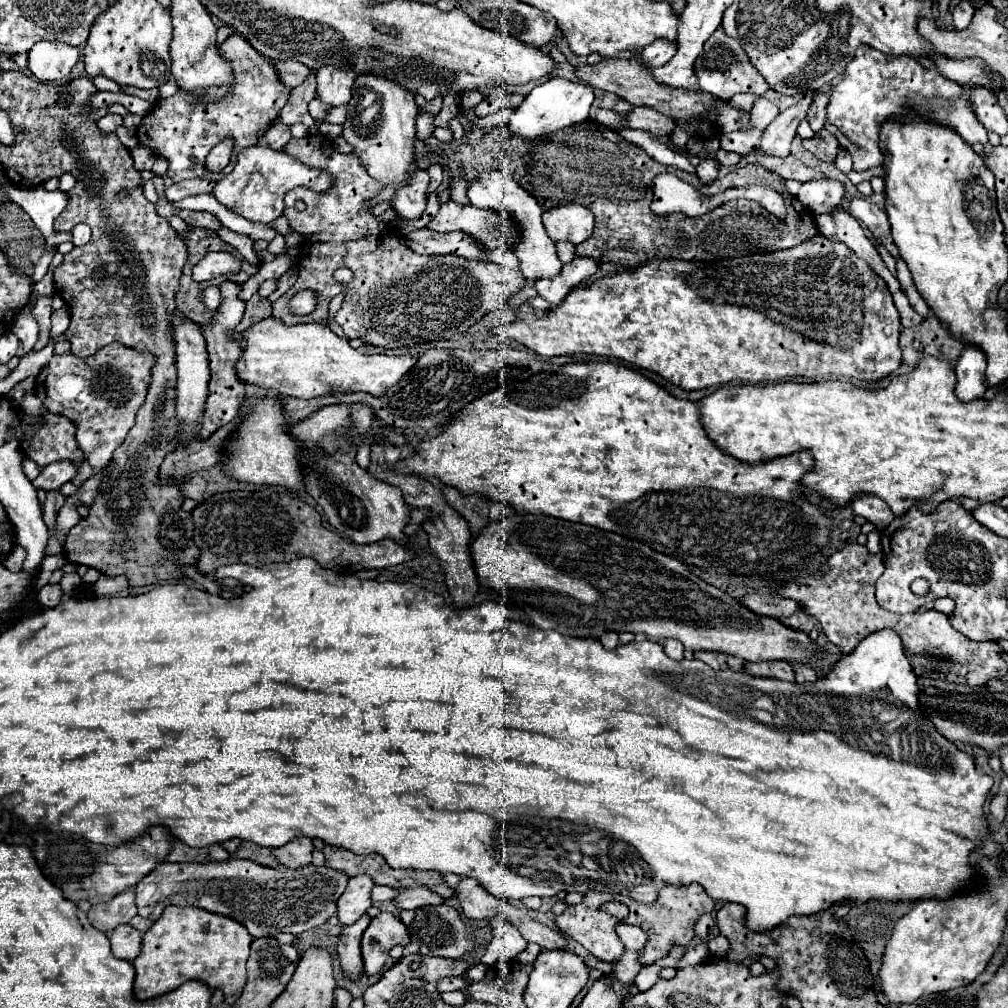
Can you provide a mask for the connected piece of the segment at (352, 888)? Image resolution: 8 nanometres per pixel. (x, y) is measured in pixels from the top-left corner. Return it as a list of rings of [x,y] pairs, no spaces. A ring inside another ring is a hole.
[[[356,875],[348,881],[346,891],[342,893],[342,897],[336,901],[336,917],[342,925],[352,925],[356,923],[366,909],[372,905],[370,899],[370,889],[372,889],[372,879],[368,879],[368,875]]]

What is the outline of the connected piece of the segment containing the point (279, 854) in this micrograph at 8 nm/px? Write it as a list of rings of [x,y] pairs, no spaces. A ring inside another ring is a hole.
[[[296,837],[294,841],[286,843],[280,849],[272,849],[276,861],[288,869],[300,869],[312,863],[312,839]]]

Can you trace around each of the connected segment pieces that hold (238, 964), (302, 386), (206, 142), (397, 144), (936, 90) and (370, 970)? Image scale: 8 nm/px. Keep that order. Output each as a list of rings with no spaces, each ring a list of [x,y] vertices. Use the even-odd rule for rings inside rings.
[[[166,907],[160,919],[144,933],[142,953],[134,959],[134,997],[154,999],[178,989],[186,981],[200,981],[210,989],[220,989],[224,1001],[234,1005],[246,983],[246,959],[252,937],[234,919],[198,911],[196,907]]]
[[[268,317],[242,333],[246,347],[236,363],[236,373],[242,383],[272,389],[284,397],[310,399],[330,391],[366,391],[370,395],[384,395],[388,387],[398,383],[402,375],[416,363],[410,355],[362,355],[350,347],[348,339],[338,337],[326,321],[286,325],[280,319]]]
[[[232,35],[228,37],[228,41],[222,45],[220,51],[232,63],[232,75],[234,75],[234,89],[230,89],[226,97],[212,103],[204,103],[204,101],[196,101],[192,95],[186,97],[186,91],[178,89],[176,95],[156,101],[154,109],[138,125],[138,133],[136,133],[138,141],[148,149],[152,149],[152,153],[168,159],[170,167],[166,175],[174,183],[194,177],[220,181],[224,175],[228,175],[234,169],[238,151],[250,145],[258,145],[258,133],[272,125],[272,121],[280,115],[282,107],[288,101],[290,89],[280,83],[268,59],[262,57],[246,39],[240,39],[240,35]],[[224,137],[232,137],[234,141],[232,161],[224,171],[210,173],[204,167],[206,155]],[[192,157],[196,159],[196,163],[192,163]]]
[[[360,75],[352,87],[352,99],[348,103],[348,119],[344,123],[344,139],[354,147],[354,153],[360,155],[360,161],[366,165],[368,173],[378,179],[380,183],[402,187],[410,173],[416,171],[414,167],[414,137],[416,137],[416,115],[418,105],[414,103],[414,93],[402,87],[400,83],[386,79],[384,75]]]
[[[858,47],[852,63],[844,69],[844,79],[832,87],[830,91],[830,101],[826,105],[828,117],[826,117],[826,129],[838,139],[840,147],[846,149],[852,155],[854,161],[854,171],[866,171],[872,167],[878,167],[884,163],[884,153],[878,145],[878,135],[882,123],[890,121],[900,121],[902,117],[914,117],[914,119],[926,119],[936,125],[944,125],[954,129],[964,141],[974,141],[980,145],[988,143],[988,131],[984,125],[976,119],[976,113],[972,105],[968,103],[968,97],[964,89],[958,83],[952,83],[944,77],[938,77],[936,71],[916,71],[916,67],[900,67],[900,57],[884,55],[880,51],[872,51],[872,47]]]
[[[380,913],[374,917],[362,937],[362,957],[366,975],[378,975],[390,961],[390,949],[394,945],[408,945],[410,935],[392,913]]]

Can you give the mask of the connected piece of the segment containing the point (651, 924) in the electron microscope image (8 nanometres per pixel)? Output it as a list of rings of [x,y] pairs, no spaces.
[[[692,883],[688,887],[664,887],[660,891],[656,903],[652,905],[642,905],[642,903],[632,903],[632,899],[622,897],[624,905],[628,905],[630,915],[626,917],[626,923],[630,925],[644,925],[644,931],[648,933],[648,945],[644,947],[644,965],[652,965],[658,959],[666,957],[674,945],[690,945],[694,939],[694,923],[700,915],[710,913],[714,909],[714,901],[708,899],[706,891]]]

